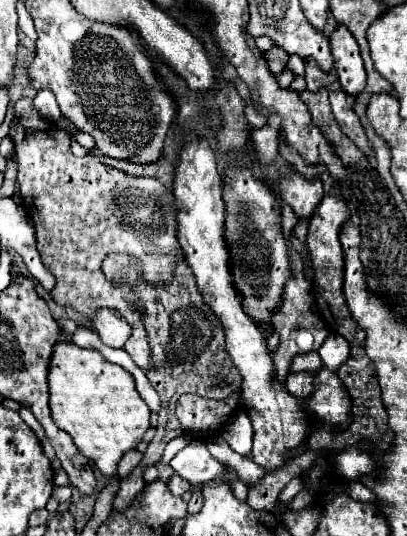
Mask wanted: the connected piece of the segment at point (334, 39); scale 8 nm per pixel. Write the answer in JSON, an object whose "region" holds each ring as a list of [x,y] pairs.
{"region":[[[337,24],[329,36],[329,42],[339,84],[347,94],[359,94],[365,88],[365,68],[355,38],[349,34],[347,26]]]}

